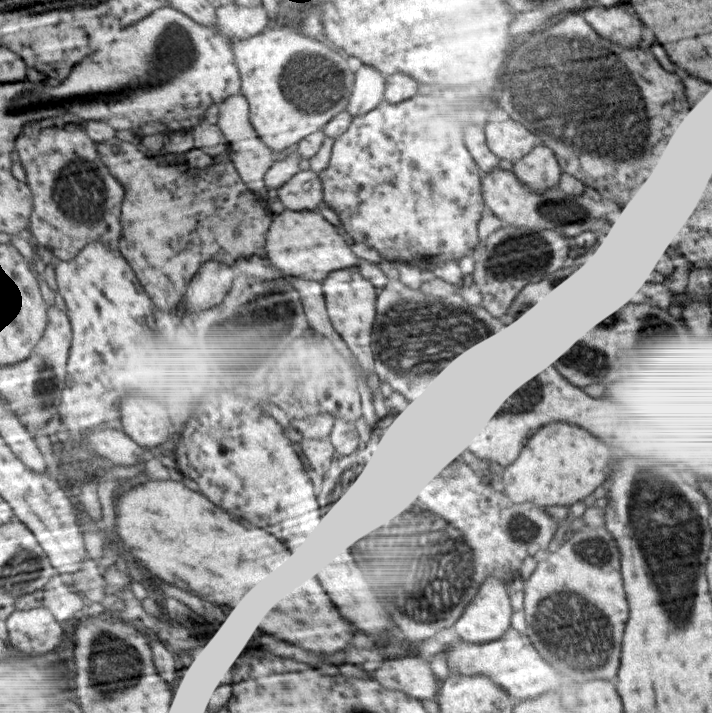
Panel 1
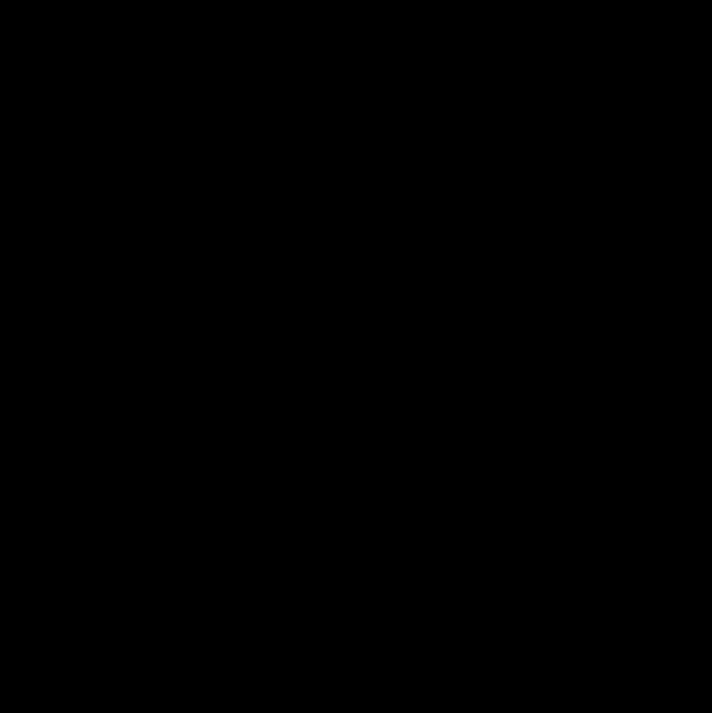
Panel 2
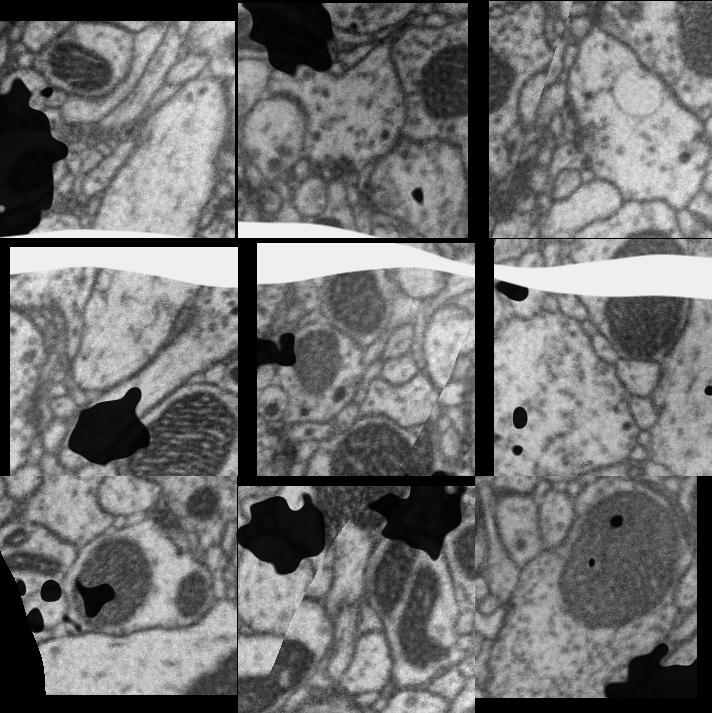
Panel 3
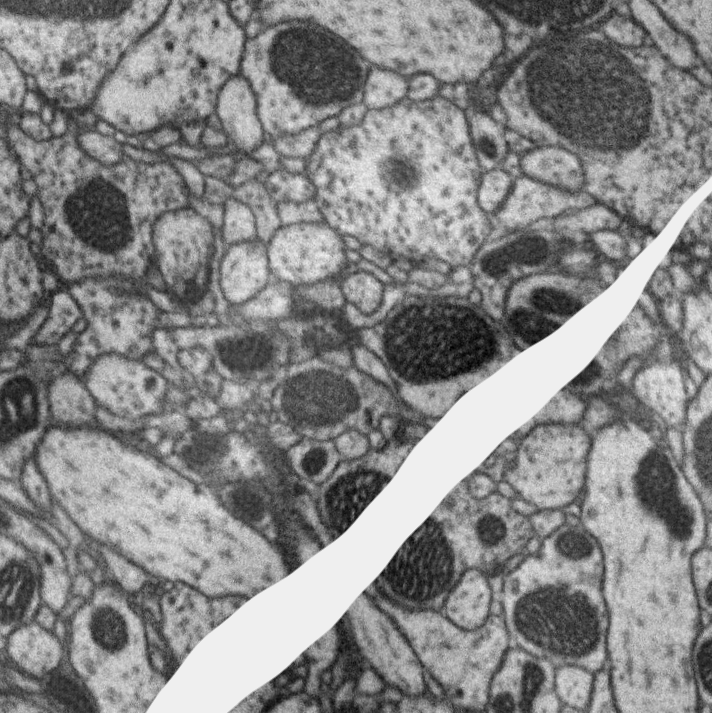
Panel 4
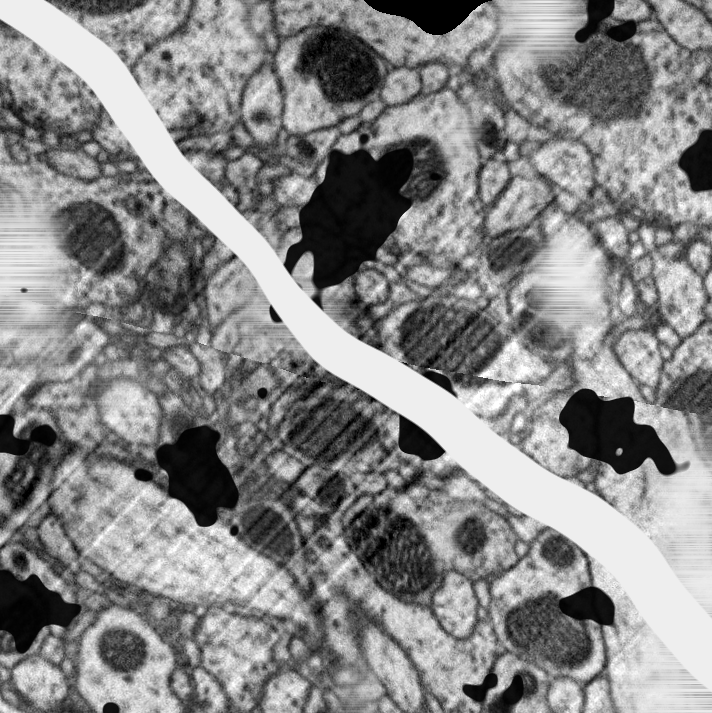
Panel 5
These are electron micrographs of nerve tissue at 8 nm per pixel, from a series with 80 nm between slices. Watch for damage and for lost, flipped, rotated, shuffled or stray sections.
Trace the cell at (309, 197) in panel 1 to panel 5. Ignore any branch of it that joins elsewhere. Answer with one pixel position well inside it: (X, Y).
(288, 191)

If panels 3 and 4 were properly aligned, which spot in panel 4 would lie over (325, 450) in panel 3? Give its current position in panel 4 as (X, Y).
(401, 388)

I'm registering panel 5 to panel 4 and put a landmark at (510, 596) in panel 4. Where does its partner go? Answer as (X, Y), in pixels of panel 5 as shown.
(498, 605)

